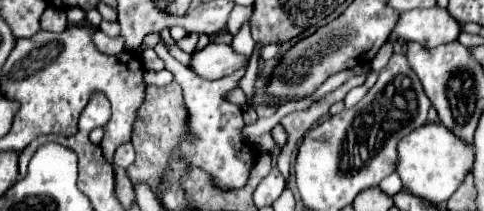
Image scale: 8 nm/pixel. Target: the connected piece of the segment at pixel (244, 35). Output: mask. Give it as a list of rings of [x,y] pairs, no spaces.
[[[246,23],[246,25],[240,29],[240,33],[234,37],[232,47],[236,47],[238,53],[246,55],[246,61],[250,61],[250,55],[252,55],[252,49],[254,49],[254,39],[252,39],[252,35],[250,35],[250,25],[248,25],[248,23]]]

